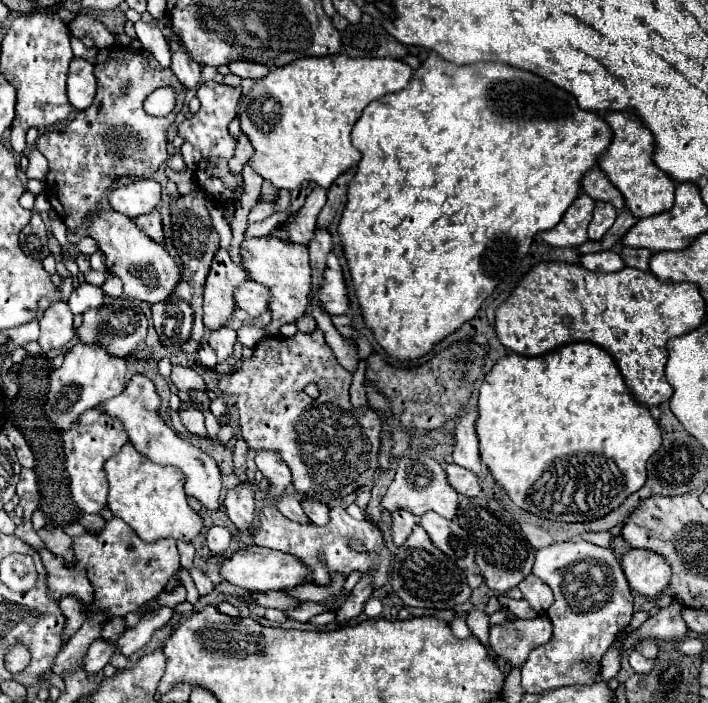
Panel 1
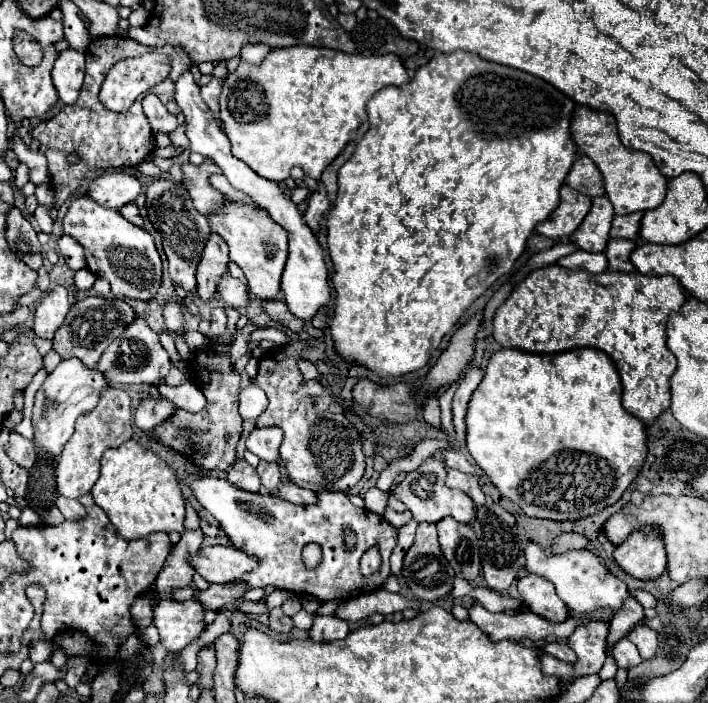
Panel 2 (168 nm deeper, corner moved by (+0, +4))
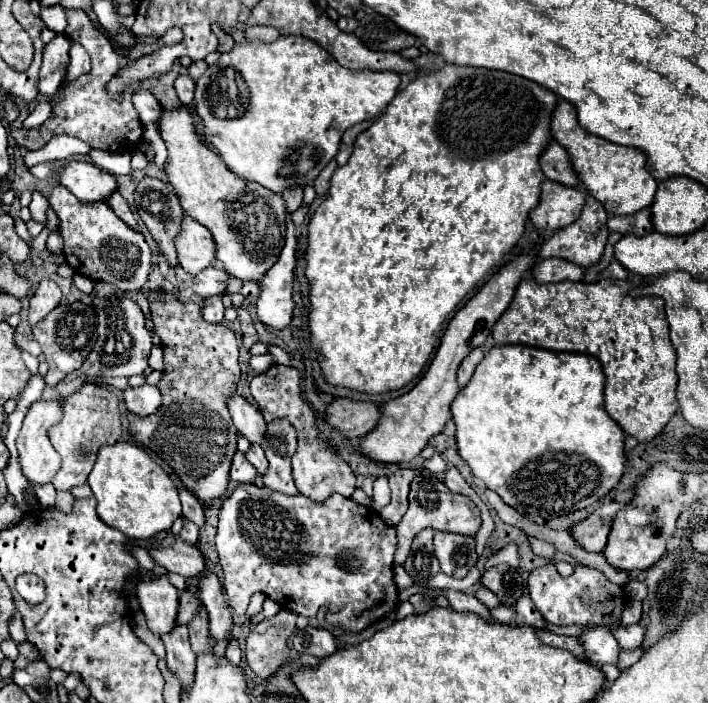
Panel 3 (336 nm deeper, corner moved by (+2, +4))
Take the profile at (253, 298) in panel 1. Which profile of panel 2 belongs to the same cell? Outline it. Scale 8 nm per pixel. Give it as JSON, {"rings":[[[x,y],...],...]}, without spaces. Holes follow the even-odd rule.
{"rings":[[[224,274],[218,282],[216,282],[216,292],[218,292],[218,296],[226,302],[226,306],[230,306],[230,308],[244,308],[248,302],[250,302],[250,296],[248,296],[248,290],[246,290],[246,286],[240,282],[240,280],[236,280],[236,278],[232,278],[230,274]]]}

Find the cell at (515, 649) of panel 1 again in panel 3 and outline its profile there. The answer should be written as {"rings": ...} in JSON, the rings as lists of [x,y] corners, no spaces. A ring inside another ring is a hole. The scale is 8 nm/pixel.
{"rings":[[[446,590],[446,598],[450,602],[450,606],[456,612],[474,612],[476,616],[480,616],[484,622],[494,622],[490,610],[472,594],[466,592],[458,592],[458,590]]]}

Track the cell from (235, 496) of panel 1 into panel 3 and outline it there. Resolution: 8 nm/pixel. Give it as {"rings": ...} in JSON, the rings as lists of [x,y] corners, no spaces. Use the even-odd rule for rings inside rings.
{"rings":[[[236,452],[234,460],[232,460],[232,468],[230,468],[230,478],[234,482],[248,482],[250,484],[256,480],[256,476],[258,476],[256,468],[244,458],[244,454]]]}

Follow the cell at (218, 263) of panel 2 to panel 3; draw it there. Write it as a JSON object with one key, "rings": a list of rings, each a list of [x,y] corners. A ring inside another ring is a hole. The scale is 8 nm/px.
{"rings":[[[184,216],[182,232],[178,234],[176,244],[178,262],[190,276],[196,276],[206,266],[212,266],[216,260],[214,236],[208,232],[208,228],[204,228],[190,216]]]}

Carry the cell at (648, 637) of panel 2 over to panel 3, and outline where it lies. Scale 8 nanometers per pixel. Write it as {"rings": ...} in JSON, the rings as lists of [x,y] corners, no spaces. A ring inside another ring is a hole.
{"rings":[[[634,624],[634,626],[620,626],[616,632],[614,632],[618,644],[622,646],[622,650],[636,650],[642,646],[644,642],[644,630],[640,628],[640,624]]]}

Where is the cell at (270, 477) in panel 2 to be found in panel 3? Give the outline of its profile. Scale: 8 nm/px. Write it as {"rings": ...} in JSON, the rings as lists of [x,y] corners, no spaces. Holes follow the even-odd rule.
{"rings":[[[250,448],[250,450],[246,452],[246,458],[248,458],[248,462],[254,464],[254,468],[256,468],[260,474],[264,474],[264,472],[268,470],[268,460],[266,460],[262,448]]]}

